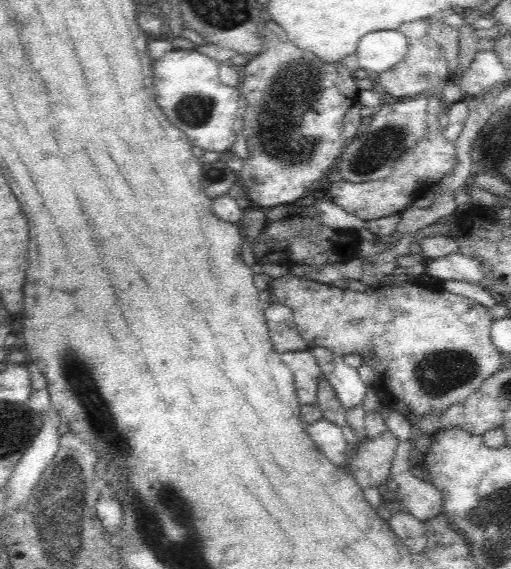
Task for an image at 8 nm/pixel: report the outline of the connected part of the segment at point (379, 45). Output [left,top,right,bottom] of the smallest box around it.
[356,30,411,74]

